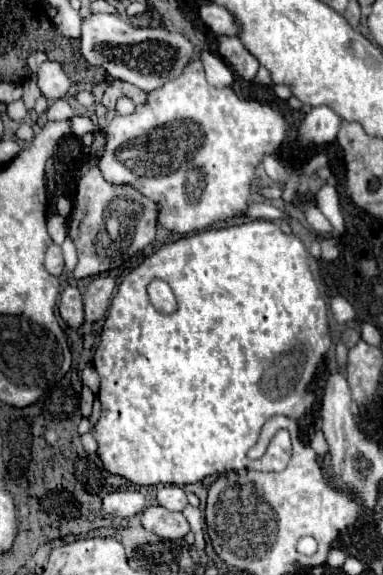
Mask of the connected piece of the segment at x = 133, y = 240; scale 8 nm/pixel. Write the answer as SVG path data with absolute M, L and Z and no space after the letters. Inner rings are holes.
M99 166L89 168L79 180L73 216L69 222L69 236L75 242L79 254L79 262L73 270L75 278L95 276L117 268L127 258L151 244L155 240L157 214L157 204L137 192L137 188L109 184L101 176Z

